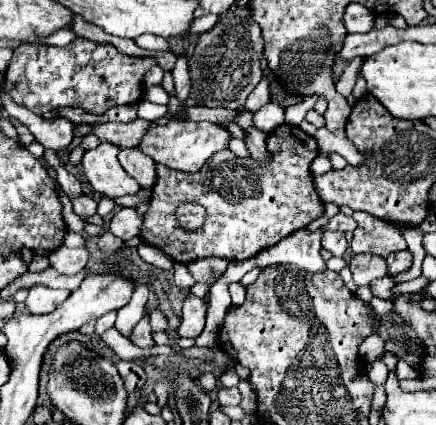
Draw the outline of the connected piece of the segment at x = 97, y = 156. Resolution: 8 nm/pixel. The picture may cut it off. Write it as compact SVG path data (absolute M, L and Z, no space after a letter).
M101 143L97 149L83 155L83 169L91 187L111 199L135 195L141 189L141 185L137 185L137 181L123 171L117 155L119 147L111 143Z

